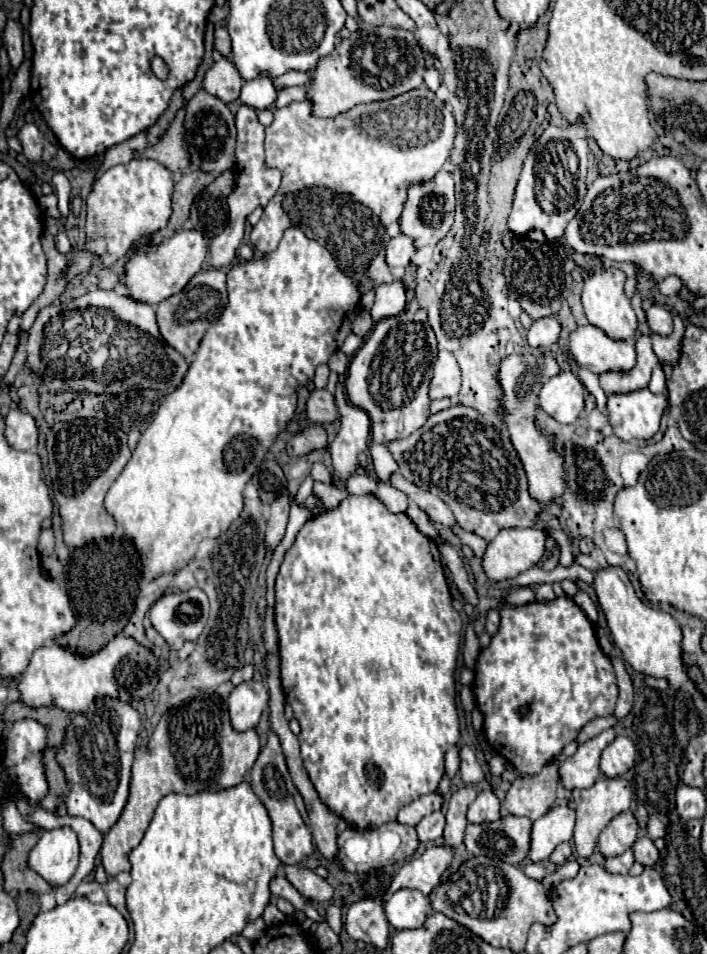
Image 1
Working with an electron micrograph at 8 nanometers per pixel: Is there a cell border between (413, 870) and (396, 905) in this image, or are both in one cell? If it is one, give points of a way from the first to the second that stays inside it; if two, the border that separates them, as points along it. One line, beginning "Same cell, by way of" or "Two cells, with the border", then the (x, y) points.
Two cells, with the border (386, 897), (392, 896), (396, 891), (399, 891), (400, 889), (415, 889), (420, 891), (420, 893), (423, 893), (425, 896), (429, 896)

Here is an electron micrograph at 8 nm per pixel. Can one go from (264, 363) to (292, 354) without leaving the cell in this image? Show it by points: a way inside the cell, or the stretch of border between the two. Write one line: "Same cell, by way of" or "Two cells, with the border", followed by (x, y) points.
Same cell, by way of (277, 354)

